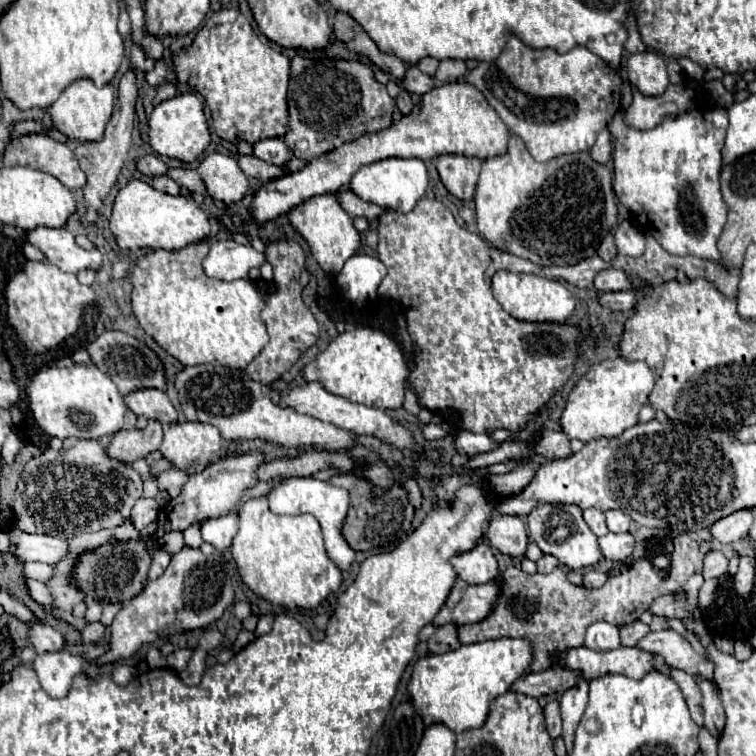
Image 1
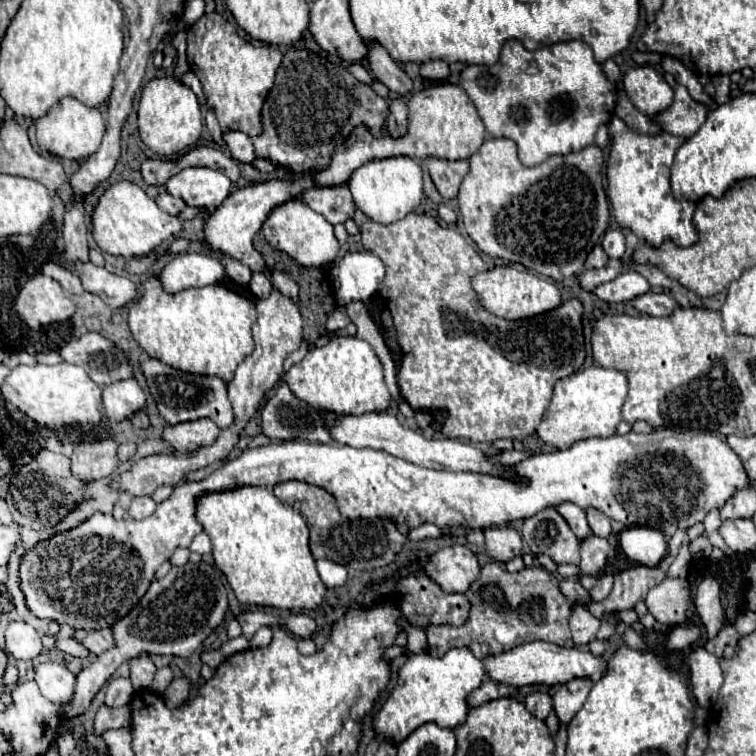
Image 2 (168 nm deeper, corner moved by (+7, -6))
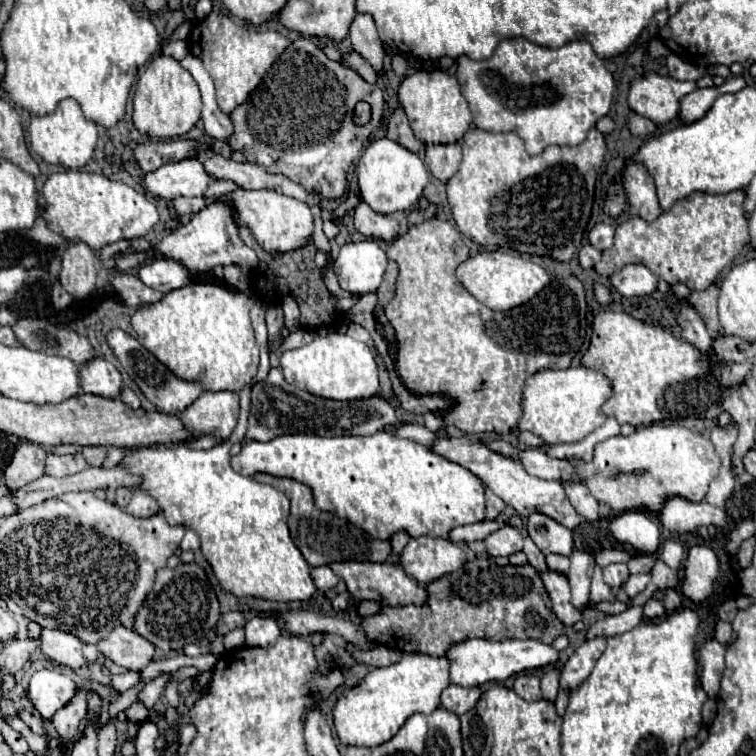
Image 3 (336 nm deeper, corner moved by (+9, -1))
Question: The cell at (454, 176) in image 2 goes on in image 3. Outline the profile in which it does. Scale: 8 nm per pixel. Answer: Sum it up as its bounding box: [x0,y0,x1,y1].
[425,144,461,184]

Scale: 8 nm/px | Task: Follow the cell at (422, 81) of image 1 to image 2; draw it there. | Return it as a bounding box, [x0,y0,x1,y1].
[363,39,413,95]

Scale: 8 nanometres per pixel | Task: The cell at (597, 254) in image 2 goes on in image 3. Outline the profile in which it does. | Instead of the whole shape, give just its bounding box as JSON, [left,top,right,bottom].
[579,244,601,268]

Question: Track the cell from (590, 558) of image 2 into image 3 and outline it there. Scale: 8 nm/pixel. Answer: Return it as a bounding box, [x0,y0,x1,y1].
[567,550,595,608]

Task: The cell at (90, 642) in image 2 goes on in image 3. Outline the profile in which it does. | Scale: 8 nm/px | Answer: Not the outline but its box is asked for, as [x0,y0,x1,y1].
[97,626,155,672]

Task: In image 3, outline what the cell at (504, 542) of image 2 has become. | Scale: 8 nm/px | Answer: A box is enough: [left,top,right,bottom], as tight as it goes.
[485,524,523,556]

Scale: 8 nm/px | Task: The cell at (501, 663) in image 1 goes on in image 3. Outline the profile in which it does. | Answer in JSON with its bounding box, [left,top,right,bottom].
[333,654,453,748]

